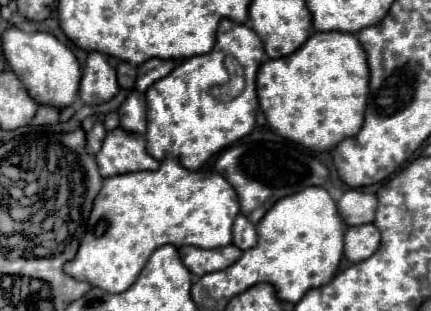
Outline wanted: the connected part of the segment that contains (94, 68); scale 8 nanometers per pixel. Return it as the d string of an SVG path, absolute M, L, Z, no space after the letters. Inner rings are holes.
M91 52L85 60L81 84L79 84L79 98L85 104L101 104L111 100L119 90L115 68L105 60L103 54Z

